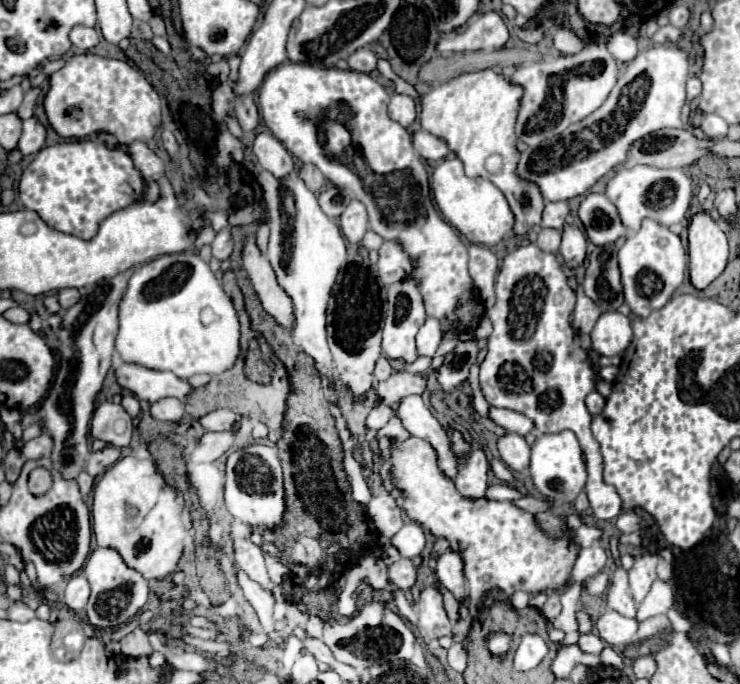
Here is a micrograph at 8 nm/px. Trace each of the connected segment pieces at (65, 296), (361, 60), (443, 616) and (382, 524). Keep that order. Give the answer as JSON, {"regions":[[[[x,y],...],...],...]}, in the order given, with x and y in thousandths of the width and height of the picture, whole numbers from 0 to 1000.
{"regions":[[[[91,420],[91,423],[80,423],[77,425],[77,437],[82,443],[85,452],[93,452],[96,446],[101,446],[107,440],[107,425],[101,420]]],[[[491,69],[491,72],[480,75],[480,77],[474,77],[472,86],[469,86],[469,92],[472,92],[472,98],[477,104],[504,107],[509,101],[509,80],[499,69]]],[[[580,855],[569,864],[561,893],[566,902],[566,917],[574,925],[574,931],[607,928],[609,911],[599,887],[599,870],[593,855]]],[[[515,721],[501,730],[496,735],[496,753],[504,759],[507,770],[526,785],[531,785],[545,770],[542,744],[536,744],[534,730],[526,721]]]]}

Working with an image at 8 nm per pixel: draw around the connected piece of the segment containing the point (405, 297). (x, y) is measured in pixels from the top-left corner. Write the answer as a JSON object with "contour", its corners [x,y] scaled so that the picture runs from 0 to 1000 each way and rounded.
{"contour":[[[555,405],[531,414],[526,420],[526,455],[523,455],[523,469],[518,478],[518,516],[526,525],[539,525],[547,528],[550,534],[558,531],[566,519],[564,519],[564,507],[561,507],[561,490],[569,478],[569,472],[574,469],[574,449],[572,449],[572,434],[561,417],[561,411]]]}

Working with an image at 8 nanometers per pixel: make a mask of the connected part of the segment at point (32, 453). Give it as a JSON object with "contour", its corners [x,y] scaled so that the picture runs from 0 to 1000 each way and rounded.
{"contour":[[[55,633],[53,639],[34,645],[31,648],[31,668],[34,671],[55,671],[55,668],[66,668],[72,654],[72,645],[64,633]]]}

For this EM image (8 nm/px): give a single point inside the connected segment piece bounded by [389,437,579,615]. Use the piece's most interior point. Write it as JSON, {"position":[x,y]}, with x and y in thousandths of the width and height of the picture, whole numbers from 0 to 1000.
{"position":[678,800]}

